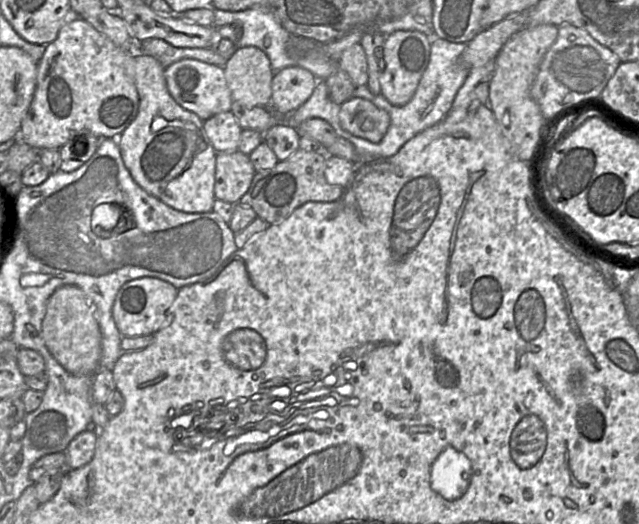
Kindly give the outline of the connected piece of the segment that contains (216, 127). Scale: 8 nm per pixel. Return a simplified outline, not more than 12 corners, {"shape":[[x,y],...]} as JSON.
{"shape":[[231,111],[204,121],[217,153],[237,151],[242,130]]}

